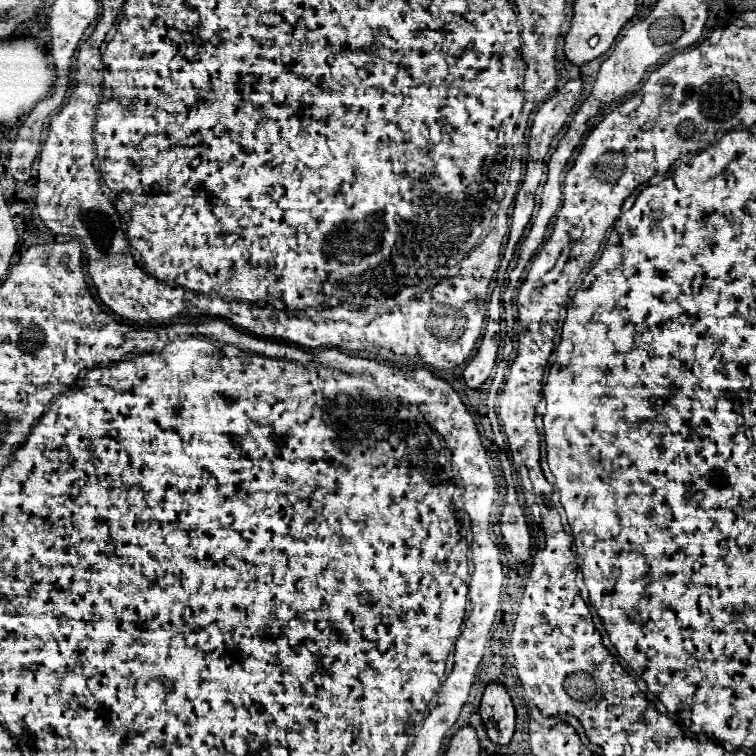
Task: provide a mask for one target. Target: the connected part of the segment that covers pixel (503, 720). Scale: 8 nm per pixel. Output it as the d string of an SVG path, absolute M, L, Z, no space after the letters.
M488 684L480 704L486 736L494 744L508 744L514 734L514 706L502 684Z

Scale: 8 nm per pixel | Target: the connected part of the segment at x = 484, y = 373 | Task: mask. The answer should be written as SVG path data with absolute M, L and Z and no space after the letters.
M484 334L480 348L476 352L476 356L468 362L466 370L463 372L463 379L468 388L476 390L482 382L486 382L486 378L490 376L490 370L496 364L496 352L500 348L500 338L492 334Z

